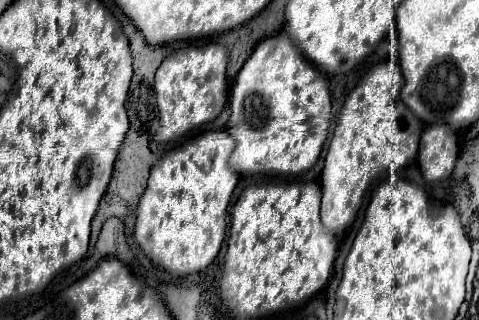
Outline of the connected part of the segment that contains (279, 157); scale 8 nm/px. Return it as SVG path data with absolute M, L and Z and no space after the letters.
M276 34L262 40L252 56L246 60L238 72L232 98L230 98L230 122L228 132L236 140L236 148L230 156L230 166L238 174L258 174L258 172L304 172L310 170L328 138L330 126L330 90L326 78L298 52L294 42L286 34Z

